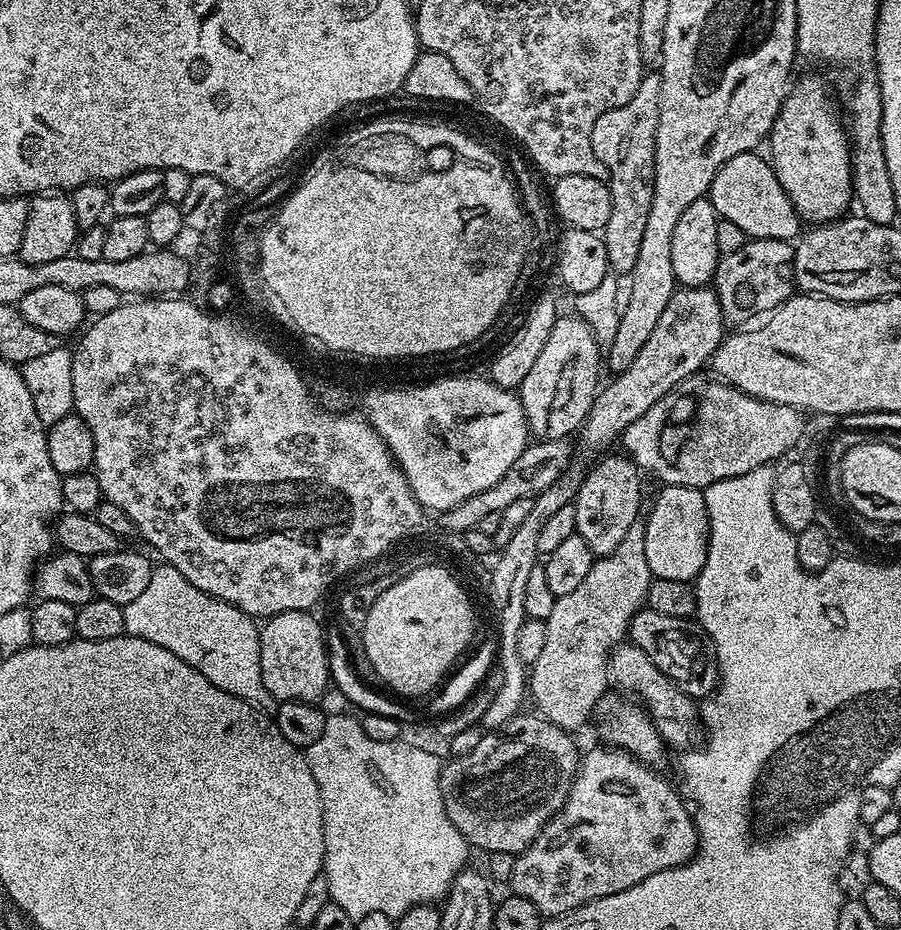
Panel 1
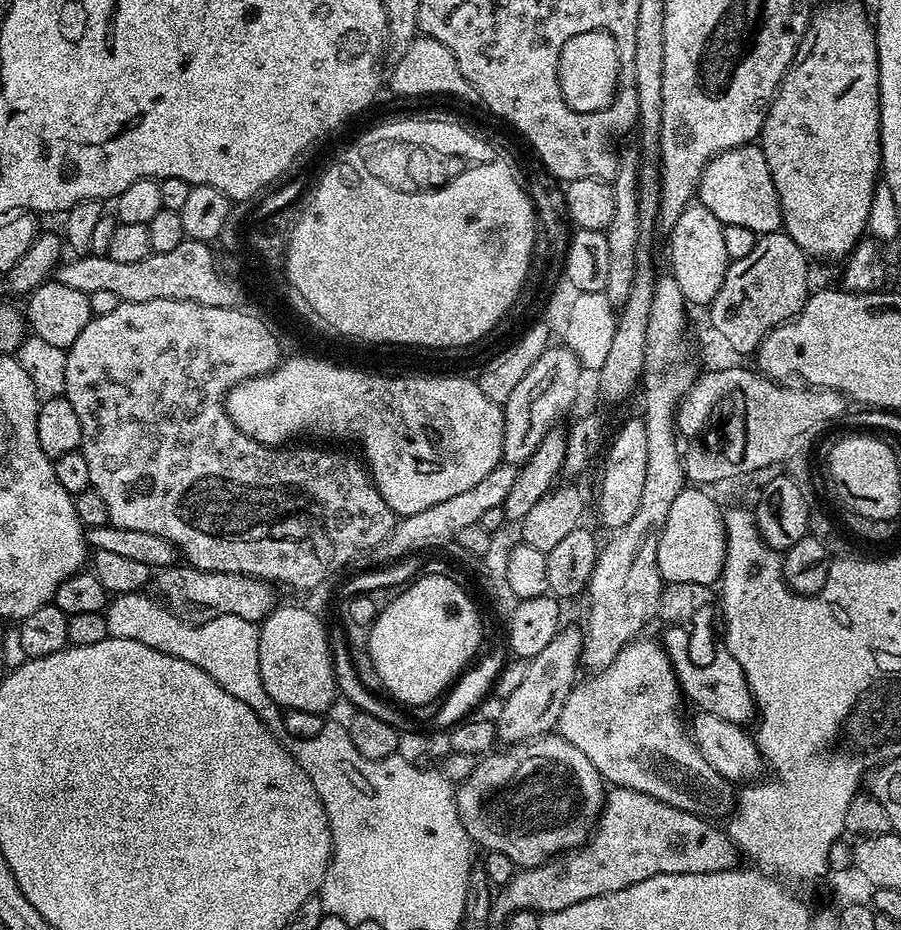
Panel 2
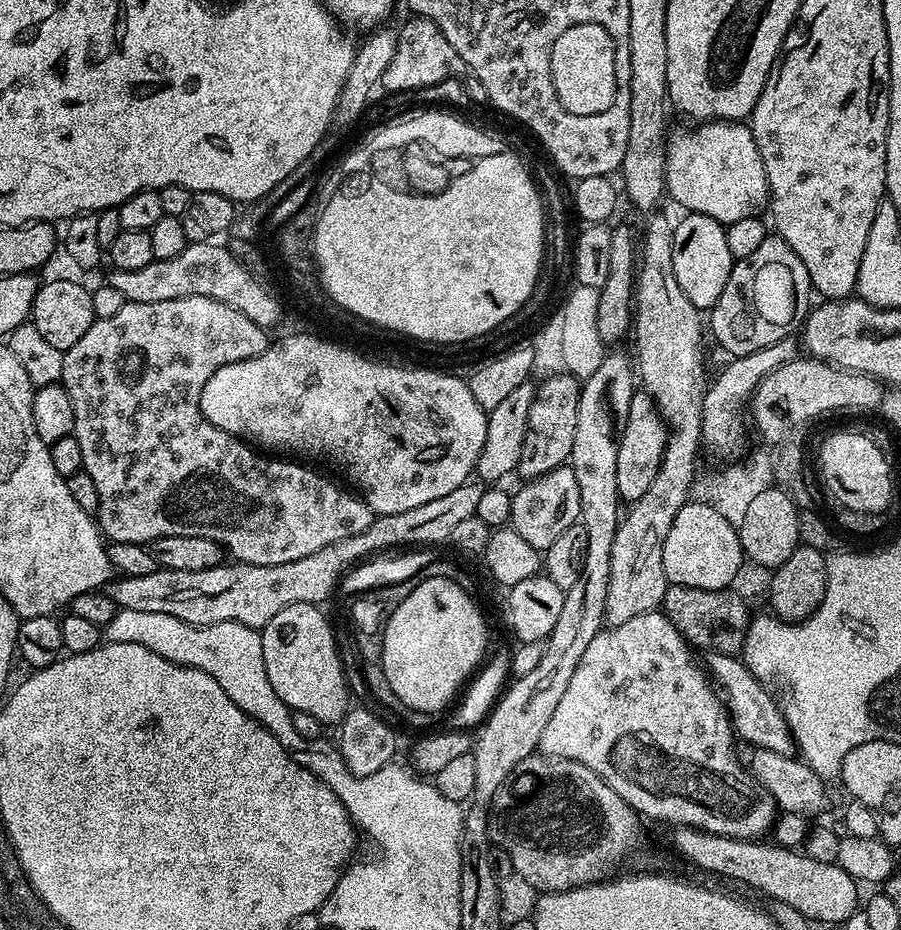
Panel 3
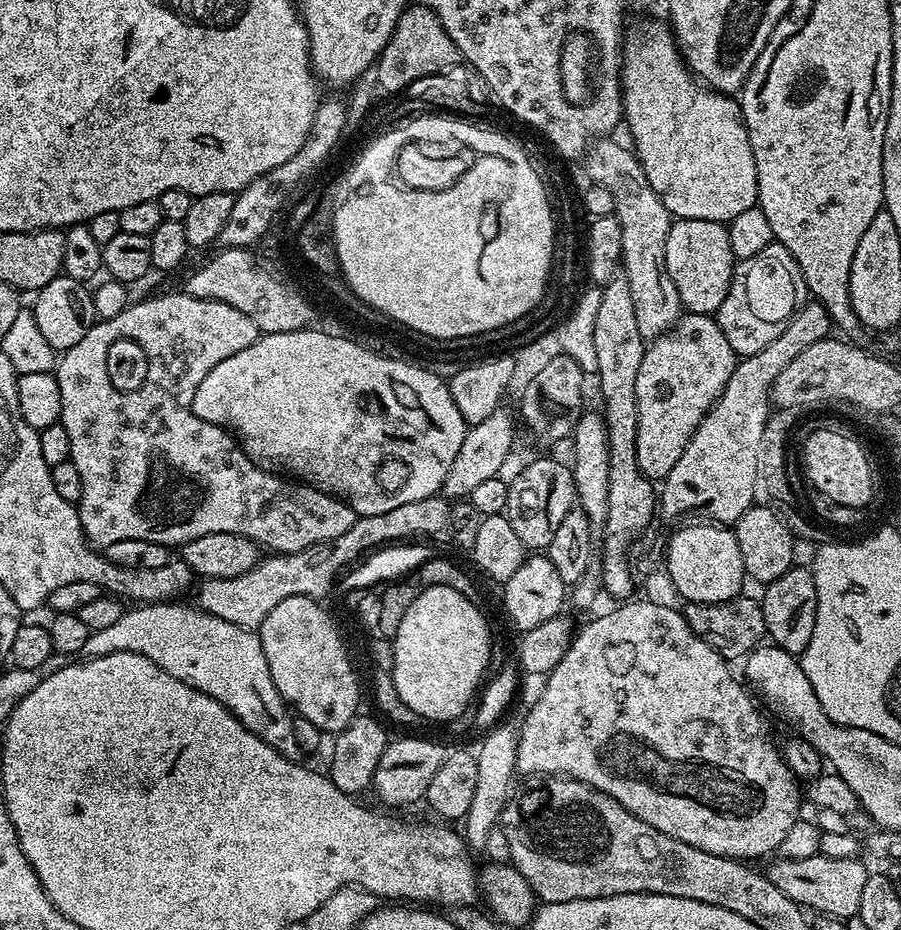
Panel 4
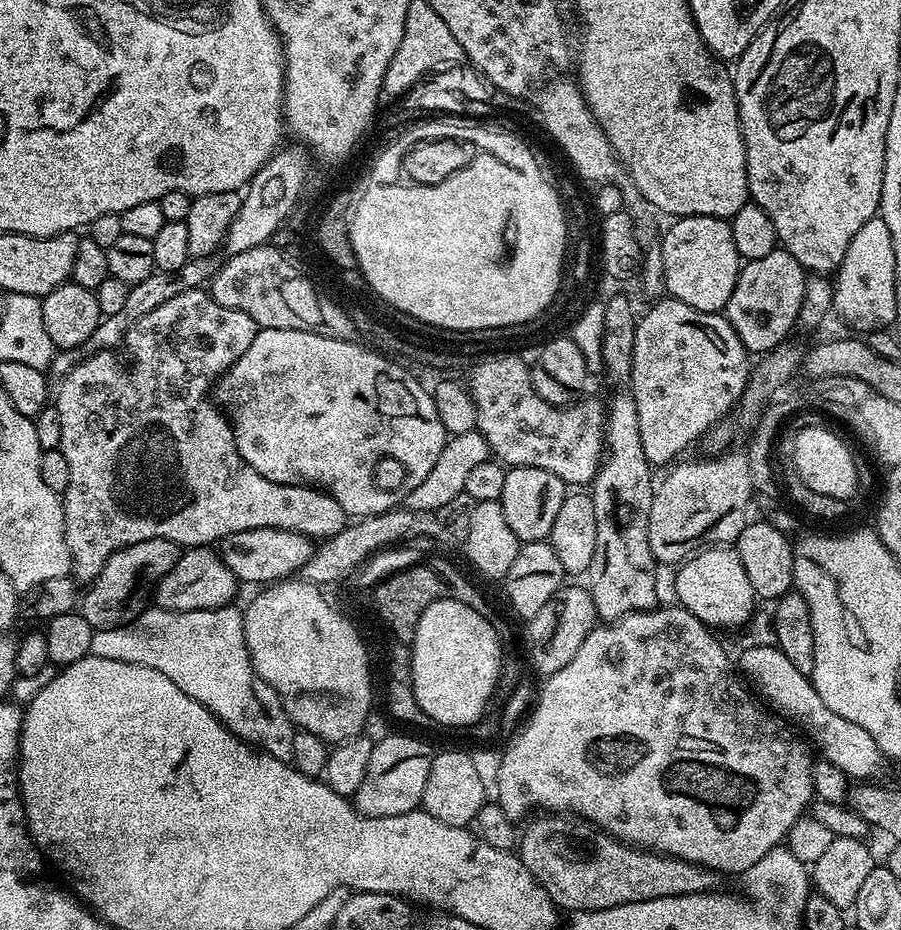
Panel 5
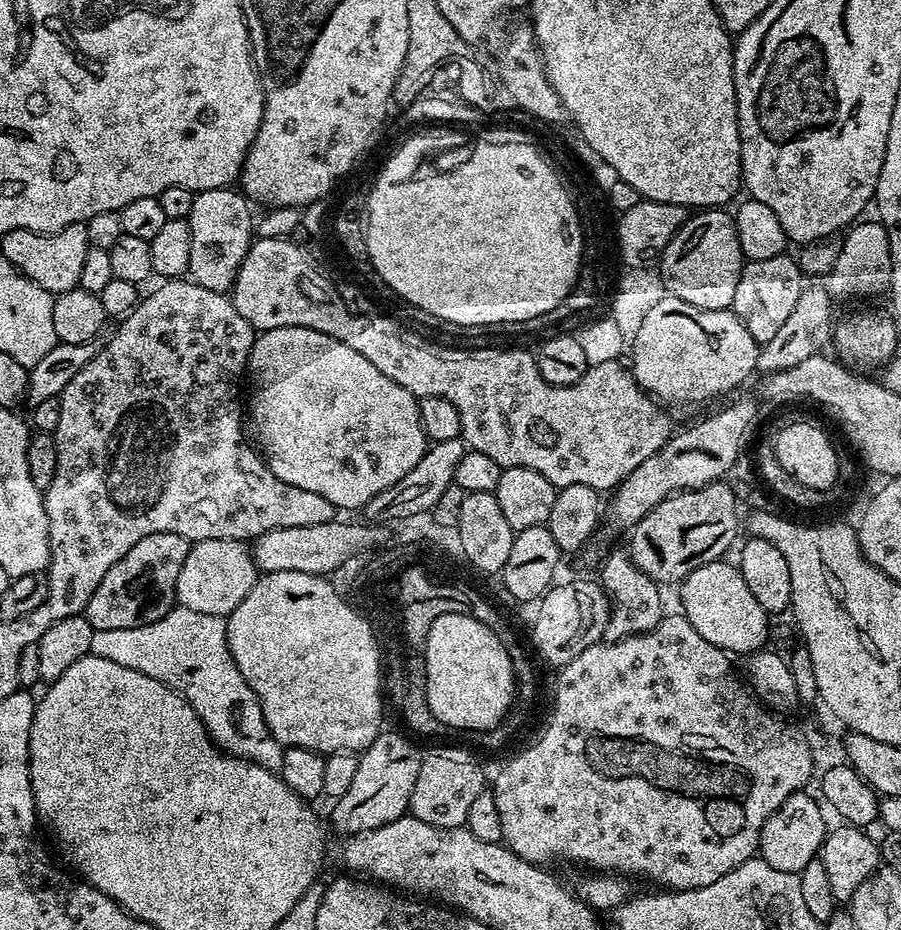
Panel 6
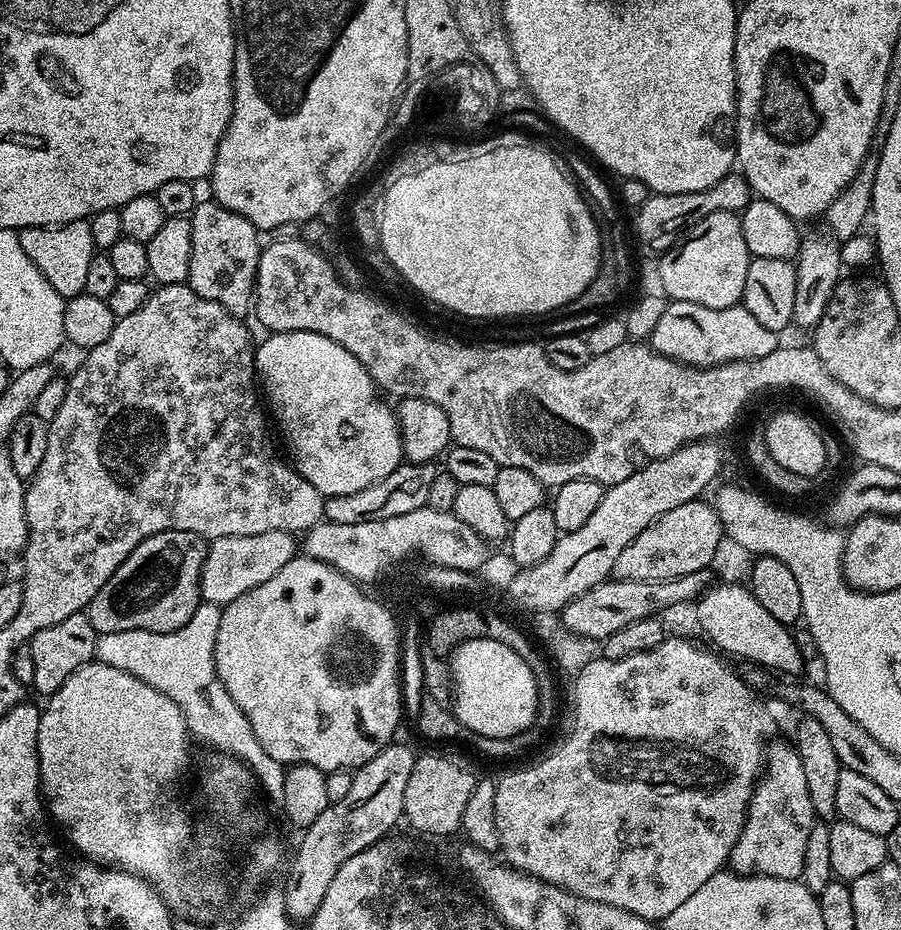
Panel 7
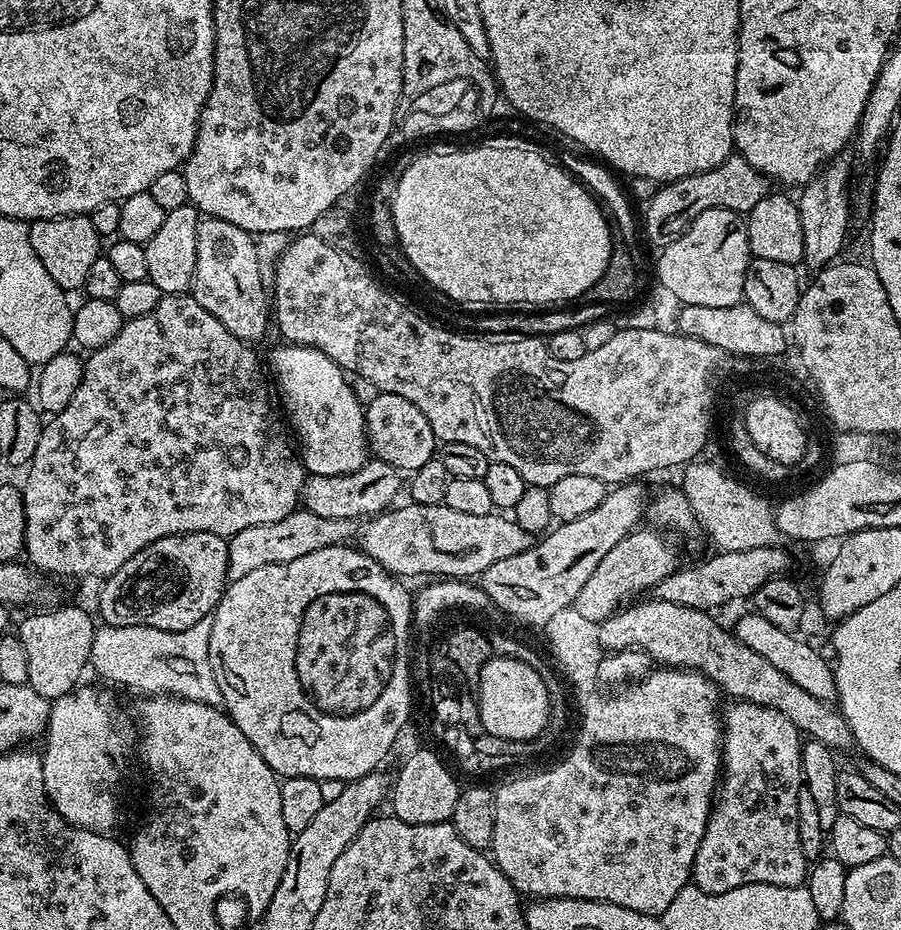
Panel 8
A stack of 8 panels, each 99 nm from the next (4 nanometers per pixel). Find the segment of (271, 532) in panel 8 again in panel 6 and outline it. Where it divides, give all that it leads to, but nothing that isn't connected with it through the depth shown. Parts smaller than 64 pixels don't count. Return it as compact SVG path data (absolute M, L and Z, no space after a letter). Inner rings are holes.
M209 540L195 541L182 562L182 571L178 573L176 587L176 604L186 610L198 610L198 614L214 614L227 618L250 594L256 585L258 569L249 545L242 540Z

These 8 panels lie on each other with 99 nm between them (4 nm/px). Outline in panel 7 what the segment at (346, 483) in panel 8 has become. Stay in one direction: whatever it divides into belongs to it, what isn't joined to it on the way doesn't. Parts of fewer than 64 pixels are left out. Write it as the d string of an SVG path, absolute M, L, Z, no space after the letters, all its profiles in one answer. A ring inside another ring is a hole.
M401 463L382 482L374 482L356 494L329 496L324 501L324 520L330 522L370 522L378 518L394 518L398 514L410 514L410 510L418 510L428 503L430 486L434 482L438 468L435 463L413 464Z

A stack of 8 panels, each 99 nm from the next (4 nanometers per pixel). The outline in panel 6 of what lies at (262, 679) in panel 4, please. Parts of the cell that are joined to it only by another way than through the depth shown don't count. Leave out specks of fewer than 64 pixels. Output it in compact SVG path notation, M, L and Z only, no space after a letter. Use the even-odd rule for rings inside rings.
M179 606L166 613L160 620L142 626L130 626L126 630L98 630L90 638L90 653L98 658L110 658L110 662L118 662L118 666L126 666L130 670L138 670L138 674L146 674L168 688L172 688L184 697L184 701L198 714L198 718L206 726L208 735L216 743L216 747L246 760L250 764L261 764L266 770L279 773L282 766L282 754L285 747L268 735L266 718L262 714L262 706L258 694L242 678L242 670L234 662L228 645L228 621L225 617L214 614L198 614L198 610L186 610Z

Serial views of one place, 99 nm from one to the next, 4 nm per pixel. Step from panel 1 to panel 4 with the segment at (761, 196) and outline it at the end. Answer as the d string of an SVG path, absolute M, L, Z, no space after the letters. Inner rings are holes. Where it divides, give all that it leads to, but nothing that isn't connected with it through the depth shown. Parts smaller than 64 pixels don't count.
M667 23L644 24L629 36L627 33L622 44L620 86L624 101L622 116L626 124L628 120L631 147L650 186L654 186L654 194L662 198L673 217L724 224L738 218L742 210L757 207L758 170L754 166L754 150L750 150L750 138L740 105L731 95L714 92L694 79Z

